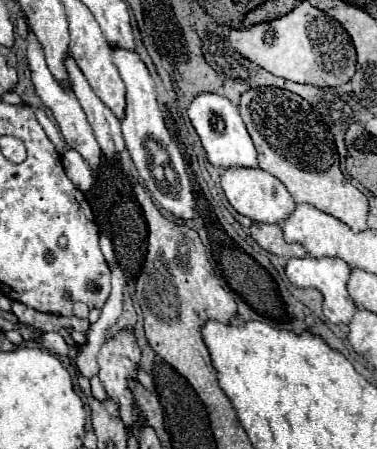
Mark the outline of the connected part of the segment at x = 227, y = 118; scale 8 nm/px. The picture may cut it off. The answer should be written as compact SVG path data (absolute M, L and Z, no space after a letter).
M201 93L197 95L187 115L203 143L203 149L207 151L207 159L213 167L257 167L257 151L253 147L253 141L245 129L245 123L239 115L239 109L223 95L217 93Z

